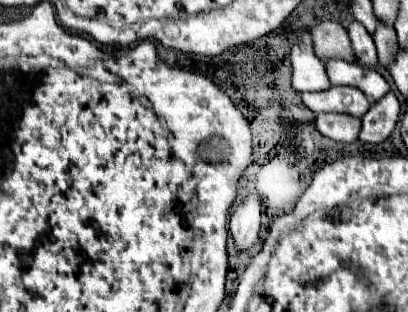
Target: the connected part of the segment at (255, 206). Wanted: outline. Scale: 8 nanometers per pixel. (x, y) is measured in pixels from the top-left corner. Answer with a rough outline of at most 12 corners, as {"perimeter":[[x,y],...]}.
{"perimeter":[[250,188],[234,206],[230,234],[238,250],[258,240],[260,196]]}

